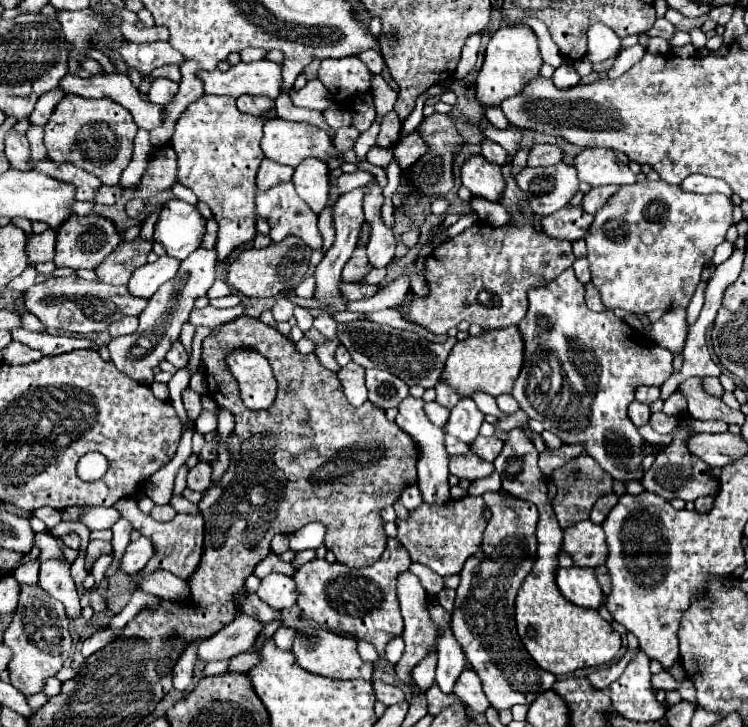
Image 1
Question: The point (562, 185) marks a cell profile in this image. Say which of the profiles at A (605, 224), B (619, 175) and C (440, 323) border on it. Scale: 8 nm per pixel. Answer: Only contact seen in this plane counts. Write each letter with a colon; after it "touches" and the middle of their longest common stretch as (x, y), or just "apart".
A: apart
B: touches (577, 173)
C: touches (526, 197)

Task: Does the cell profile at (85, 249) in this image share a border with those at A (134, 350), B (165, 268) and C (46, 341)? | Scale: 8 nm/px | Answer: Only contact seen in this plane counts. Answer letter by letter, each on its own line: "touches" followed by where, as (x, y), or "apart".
A: apart
B: apart
C: apart

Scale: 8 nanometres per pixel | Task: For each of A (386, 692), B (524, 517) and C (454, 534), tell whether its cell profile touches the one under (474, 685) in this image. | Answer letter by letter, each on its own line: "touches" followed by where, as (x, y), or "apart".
A: apart
B: touches (481, 683)
C: apart

